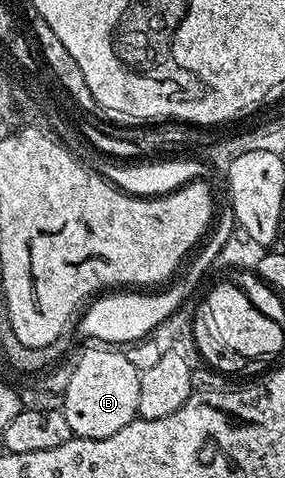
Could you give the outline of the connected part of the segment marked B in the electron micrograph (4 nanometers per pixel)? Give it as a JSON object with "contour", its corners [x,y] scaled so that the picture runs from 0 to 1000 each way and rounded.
{"contour":[[[421,728],[309,732],[267,757],[239,801],[218,808],[225,868],[256,910],[274,916],[400,912],[414,895],[442,895],[481,872],[491,776],[442,753]]]}

